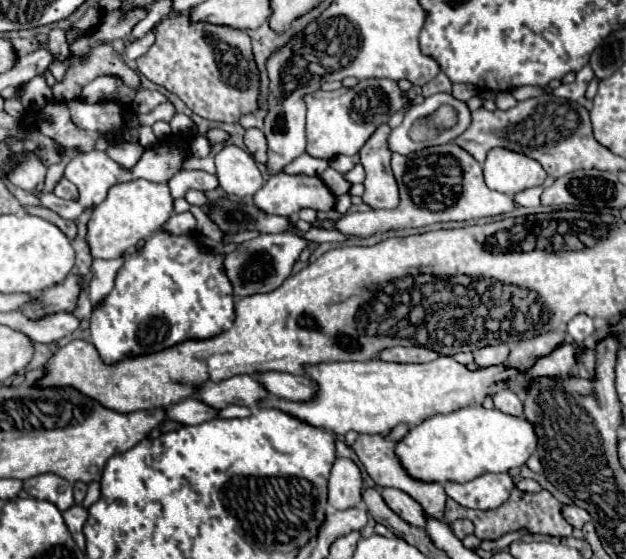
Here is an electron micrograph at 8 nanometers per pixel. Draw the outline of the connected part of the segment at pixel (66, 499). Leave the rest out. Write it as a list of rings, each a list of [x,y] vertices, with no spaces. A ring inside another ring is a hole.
[[[45,473],[45,475],[37,475],[33,479],[27,479],[23,489],[35,499],[51,501],[59,511],[65,511],[65,509],[73,507],[73,503],[75,503],[71,483],[55,473]]]

